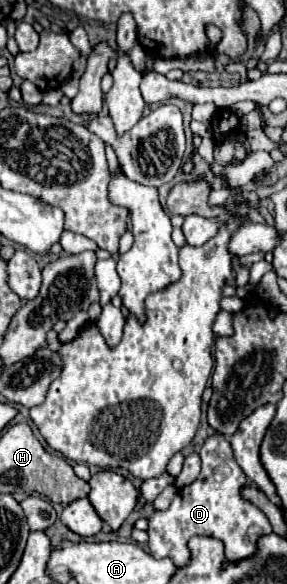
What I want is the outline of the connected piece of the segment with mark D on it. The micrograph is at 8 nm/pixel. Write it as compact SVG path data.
M213 435L205 441L199 455L203 461L199 477L175 495L169 509L155 511L149 517L147 533L149 533L151 555L155 559L169 557L177 567L189 563L187 541L193 535L207 535L221 539L225 543L225 555L227 555L225 559L239 561L255 553L255 541L261 535L271 533L267 517L255 505L241 499L239 495L239 489L247 483L247 477L239 469L229 441L223 435Z

